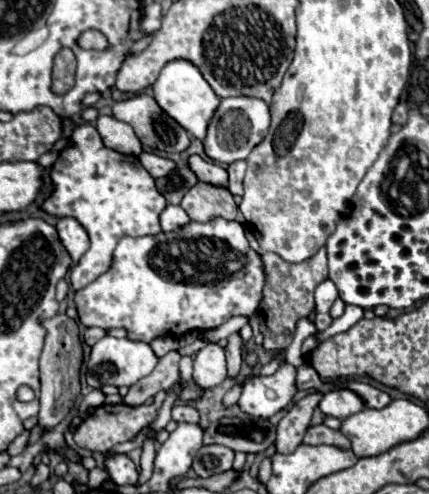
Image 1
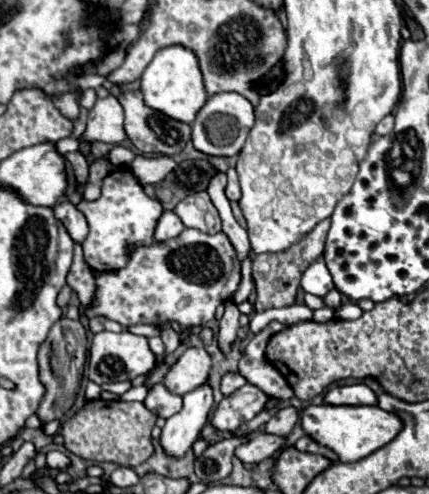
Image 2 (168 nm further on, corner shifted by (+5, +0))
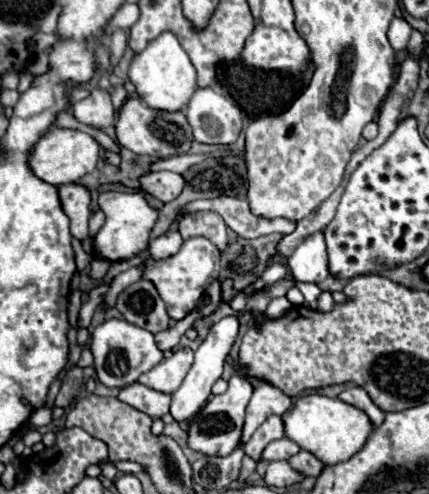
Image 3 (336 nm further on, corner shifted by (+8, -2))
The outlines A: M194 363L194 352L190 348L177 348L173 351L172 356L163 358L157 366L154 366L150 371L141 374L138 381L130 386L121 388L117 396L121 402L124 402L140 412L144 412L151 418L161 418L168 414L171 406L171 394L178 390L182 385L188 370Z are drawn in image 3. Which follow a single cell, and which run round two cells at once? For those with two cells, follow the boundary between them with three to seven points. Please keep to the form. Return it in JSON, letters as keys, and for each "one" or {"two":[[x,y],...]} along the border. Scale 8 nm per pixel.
{"A":{"two":[[136,381],[153,389],[170,395]]}}

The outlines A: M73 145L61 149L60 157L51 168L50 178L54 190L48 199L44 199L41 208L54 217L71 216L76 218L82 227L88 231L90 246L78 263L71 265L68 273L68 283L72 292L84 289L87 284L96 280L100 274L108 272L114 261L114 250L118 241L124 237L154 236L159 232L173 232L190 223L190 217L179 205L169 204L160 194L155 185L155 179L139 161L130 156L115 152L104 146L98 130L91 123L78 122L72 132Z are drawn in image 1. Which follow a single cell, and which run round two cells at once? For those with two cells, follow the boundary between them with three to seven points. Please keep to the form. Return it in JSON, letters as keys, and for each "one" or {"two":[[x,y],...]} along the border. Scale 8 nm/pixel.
{"A":{"two":[[167,203],[159,214],[161,230]]}}

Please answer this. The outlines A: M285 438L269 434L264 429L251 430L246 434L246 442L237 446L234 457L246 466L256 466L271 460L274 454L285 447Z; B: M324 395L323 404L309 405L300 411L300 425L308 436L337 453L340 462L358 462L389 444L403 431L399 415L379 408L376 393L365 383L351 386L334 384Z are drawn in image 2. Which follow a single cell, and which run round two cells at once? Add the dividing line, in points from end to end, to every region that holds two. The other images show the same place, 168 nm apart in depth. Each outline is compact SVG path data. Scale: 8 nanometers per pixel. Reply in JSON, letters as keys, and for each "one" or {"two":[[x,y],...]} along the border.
{"A":"one","B":{"two":[[323,403],[331,405],[377,405]]}}

